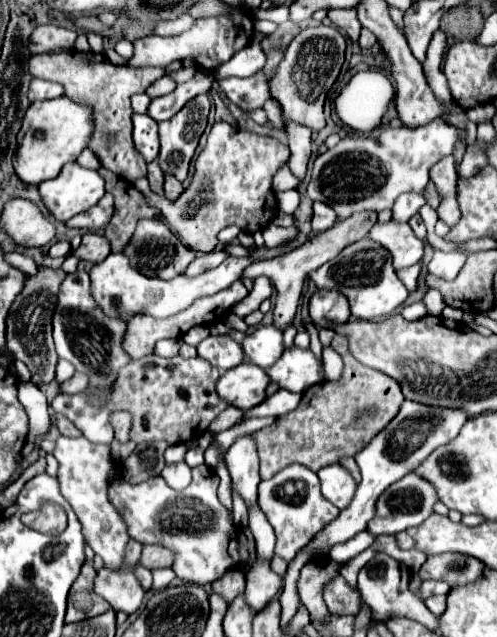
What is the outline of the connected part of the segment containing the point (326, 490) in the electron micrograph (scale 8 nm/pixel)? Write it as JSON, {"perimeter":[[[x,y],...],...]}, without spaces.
{"perimeter":[[[335,463],[331,467],[323,467],[319,469],[319,481],[321,481],[321,493],[327,501],[331,501],[337,509],[345,509],[349,505],[349,501],[355,495],[355,481],[351,479],[349,471]]]}

